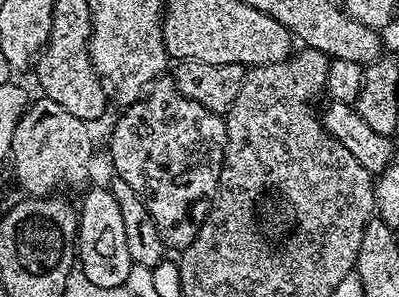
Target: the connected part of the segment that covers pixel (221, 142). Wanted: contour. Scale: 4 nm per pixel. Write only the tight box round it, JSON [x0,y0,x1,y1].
[111,75,227,250]

